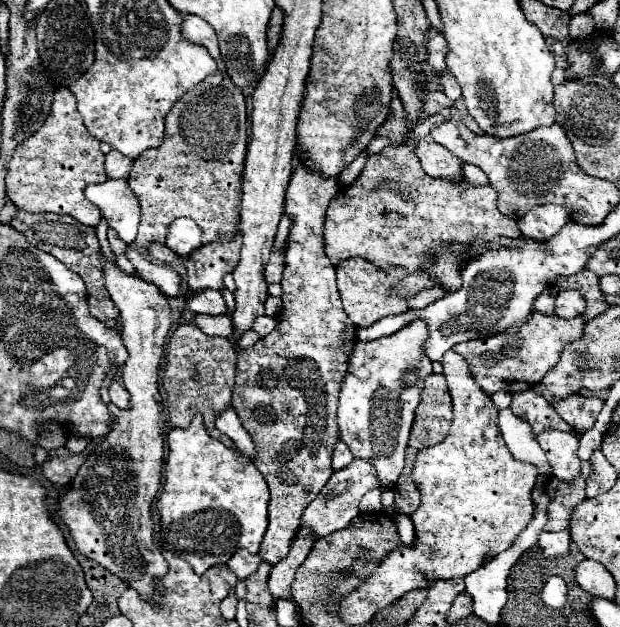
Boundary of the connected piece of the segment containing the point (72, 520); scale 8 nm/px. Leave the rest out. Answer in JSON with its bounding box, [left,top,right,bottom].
[59,254,171,604]

